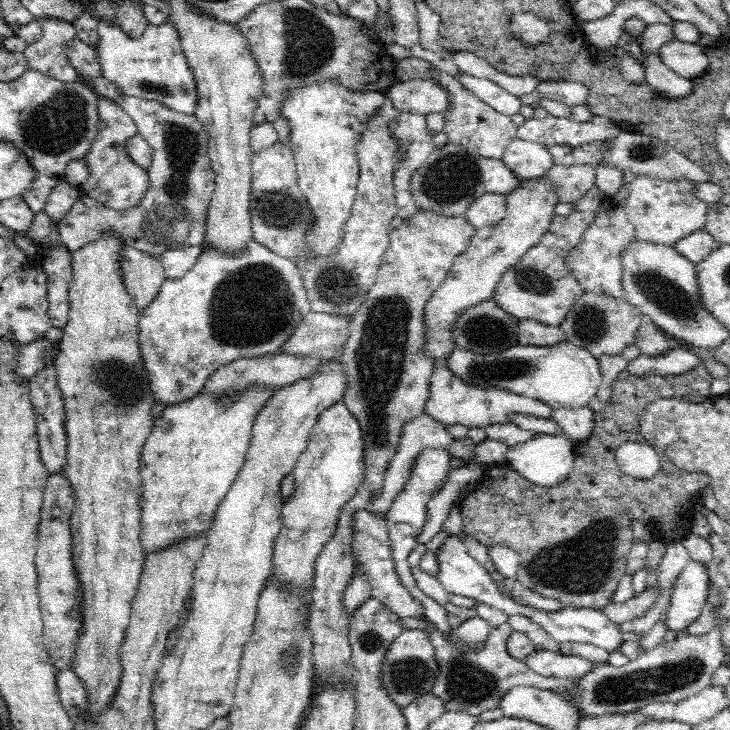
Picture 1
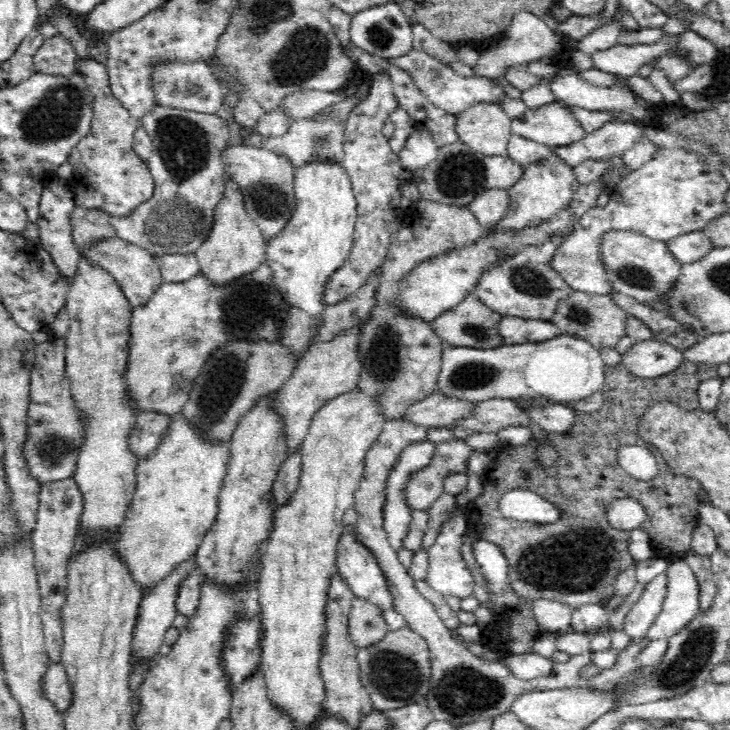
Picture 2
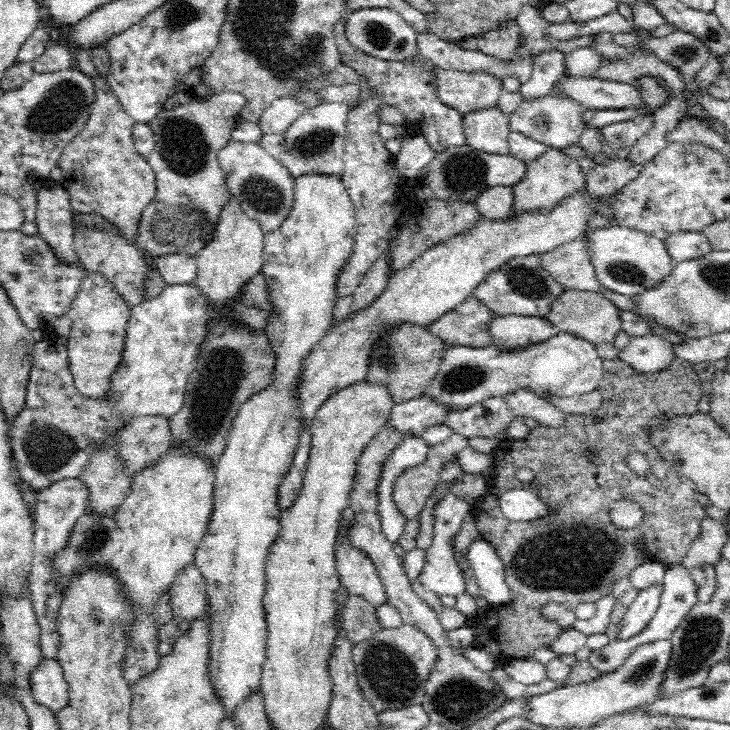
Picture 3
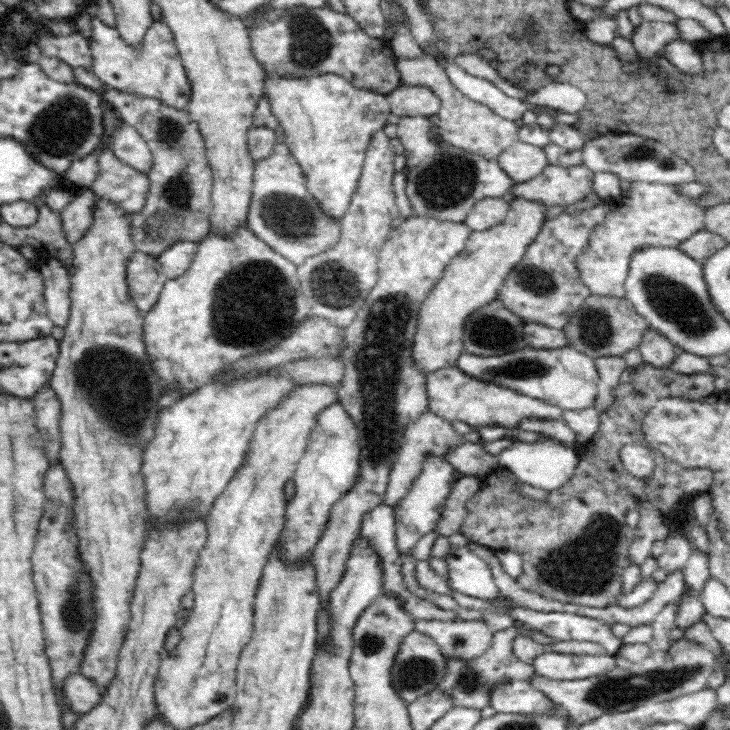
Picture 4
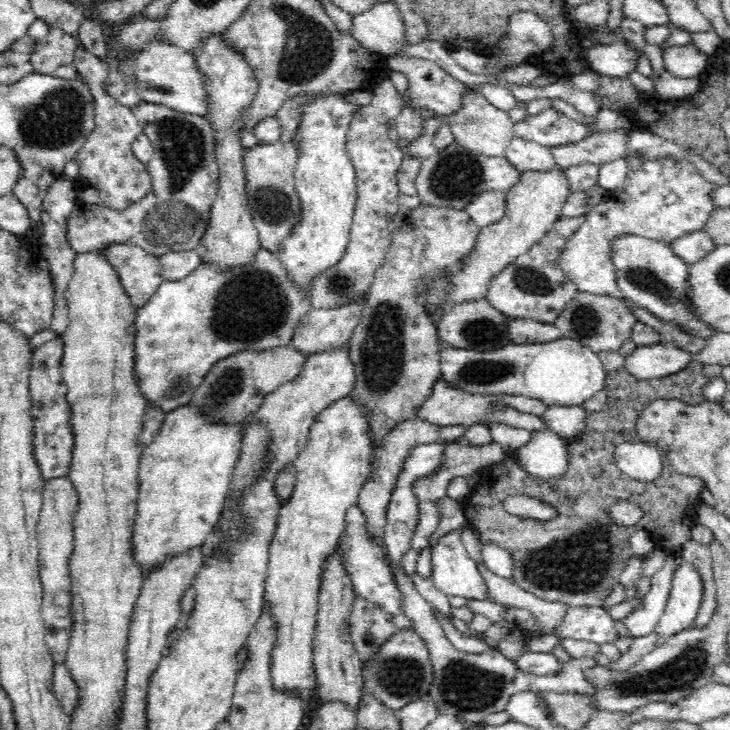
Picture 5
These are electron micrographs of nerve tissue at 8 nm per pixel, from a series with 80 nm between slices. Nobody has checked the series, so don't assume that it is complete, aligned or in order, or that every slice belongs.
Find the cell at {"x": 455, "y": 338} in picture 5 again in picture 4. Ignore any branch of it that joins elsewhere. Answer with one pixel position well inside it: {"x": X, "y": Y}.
{"x": 493, "y": 331}

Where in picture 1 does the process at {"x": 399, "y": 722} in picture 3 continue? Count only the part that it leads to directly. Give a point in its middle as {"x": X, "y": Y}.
{"x": 418, "y": 715}

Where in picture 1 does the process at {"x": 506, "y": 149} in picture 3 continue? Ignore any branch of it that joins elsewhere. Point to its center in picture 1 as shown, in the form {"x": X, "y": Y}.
{"x": 471, "y": 123}

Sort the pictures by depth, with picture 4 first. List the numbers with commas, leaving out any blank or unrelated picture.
4, 1, 5, 2, 3

